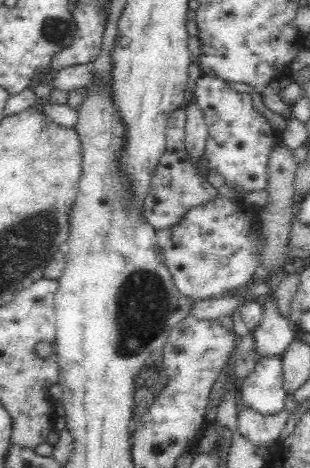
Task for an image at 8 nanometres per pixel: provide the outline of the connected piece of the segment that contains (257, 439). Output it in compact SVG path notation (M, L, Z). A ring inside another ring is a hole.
M239 405L237 412L238 431L254 448L263 448L279 440L289 414L281 410L275 416L261 416L246 406Z

